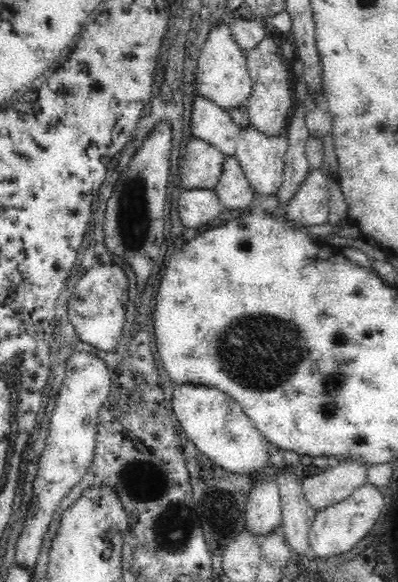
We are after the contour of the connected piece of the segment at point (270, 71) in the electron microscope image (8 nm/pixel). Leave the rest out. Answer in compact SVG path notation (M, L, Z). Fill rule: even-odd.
M264 37L252 50L245 50L249 75L253 80L252 92L248 100L244 104L247 109L250 124L268 136L279 136L286 128L288 122L288 112L292 108L292 100L290 99L290 72L284 67L285 59L281 53L281 49L276 45L272 38Z

